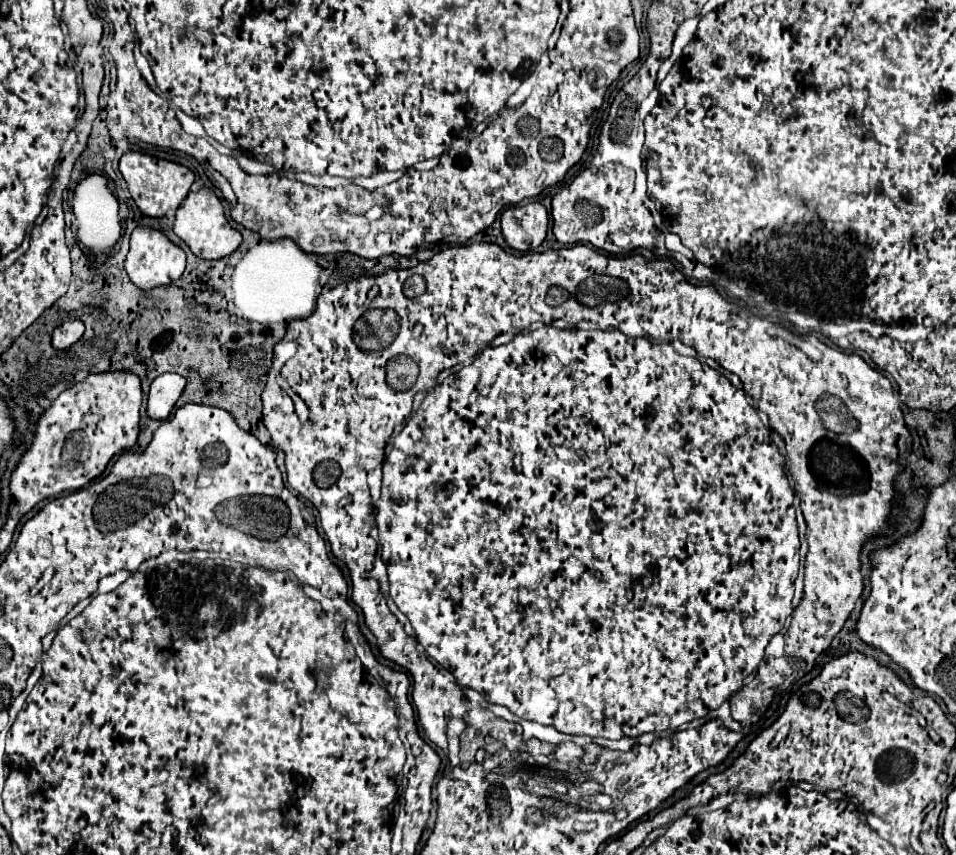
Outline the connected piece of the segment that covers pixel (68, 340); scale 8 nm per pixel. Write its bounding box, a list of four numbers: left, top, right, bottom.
[53,319,85,349]

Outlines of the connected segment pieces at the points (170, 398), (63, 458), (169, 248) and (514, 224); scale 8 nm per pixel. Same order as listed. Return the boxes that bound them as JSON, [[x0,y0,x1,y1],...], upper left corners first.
[[147,373,185,419],[11,371,143,515],[125,227,185,289],[501,201,549,251]]

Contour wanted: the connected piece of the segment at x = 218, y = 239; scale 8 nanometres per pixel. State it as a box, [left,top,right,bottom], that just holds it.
[173,187,241,259]

